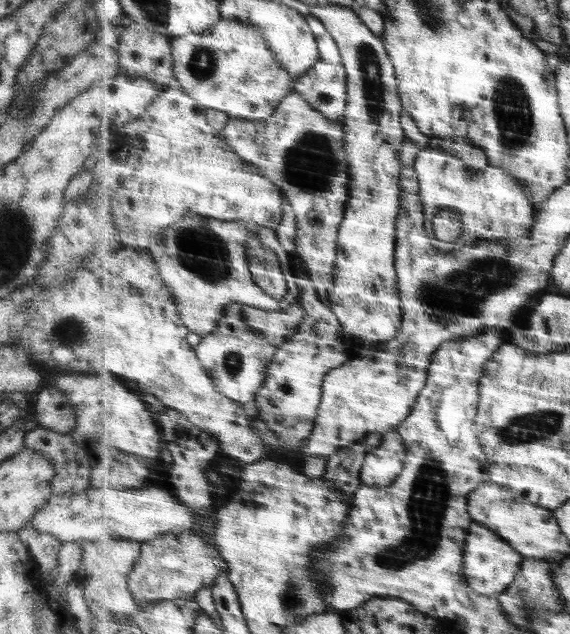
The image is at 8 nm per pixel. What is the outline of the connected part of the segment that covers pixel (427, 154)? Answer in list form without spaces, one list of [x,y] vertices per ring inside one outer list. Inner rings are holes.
[[[430,147],[423,149],[421,156],[415,162],[414,166],[418,171],[418,176],[421,179],[421,192],[423,202],[425,203],[425,230],[434,247],[439,251],[457,251],[462,250],[464,247],[472,246],[480,243],[480,241],[498,241],[498,239],[509,238],[524,238],[528,237],[533,232],[535,218],[534,202],[530,199],[528,193],[528,183],[522,181],[516,173],[507,171],[502,167],[488,165],[486,169],[478,169],[466,165],[462,158],[458,155],[448,153],[444,149],[438,147]],[[453,209],[462,214],[462,222],[464,222],[465,232],[461,237],[458,237],[456,242],[446,243],[437,237],[435,232],[435,218],[440,212],[447,212]]]

